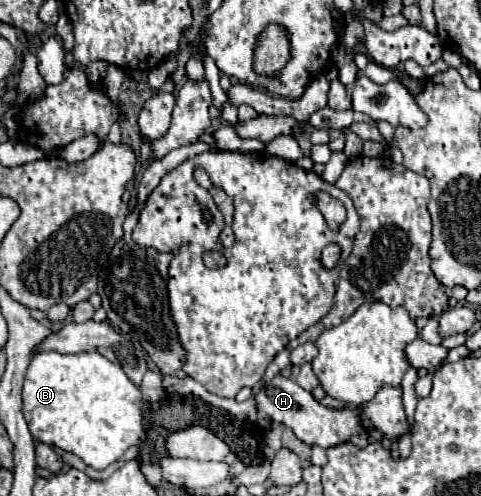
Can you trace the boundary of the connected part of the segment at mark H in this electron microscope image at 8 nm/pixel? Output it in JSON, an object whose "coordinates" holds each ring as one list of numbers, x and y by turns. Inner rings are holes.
{"coordinates":[[275,375,271,381,263,385,255,393,255,407,259,413,265,413,273,423,283,423,285,427,293,429,295,437,305,441,307,445,319,445,323,449,329,449,333,445,339,445,343,441,349,441,355,433,365,431,359,425,359,413,357,409,329,409,323,407,319,401,313,399,309,391,299,387,295,381,283,375]]}

